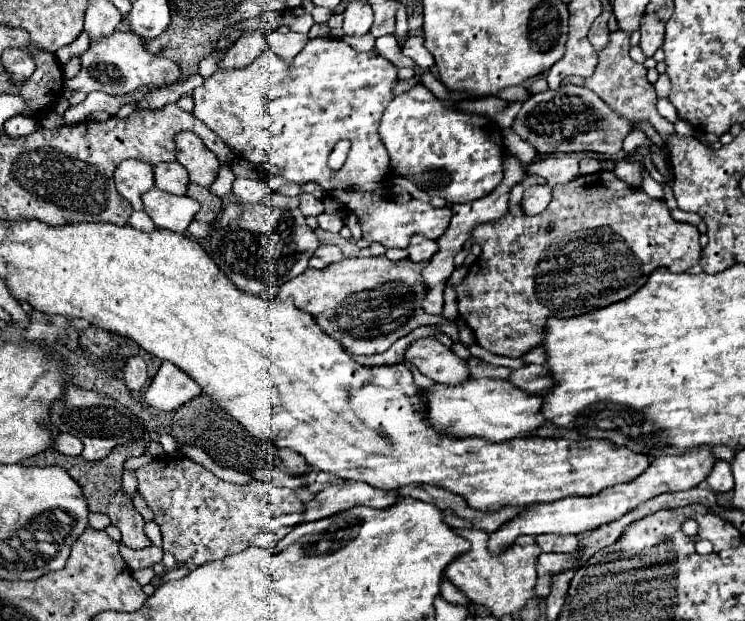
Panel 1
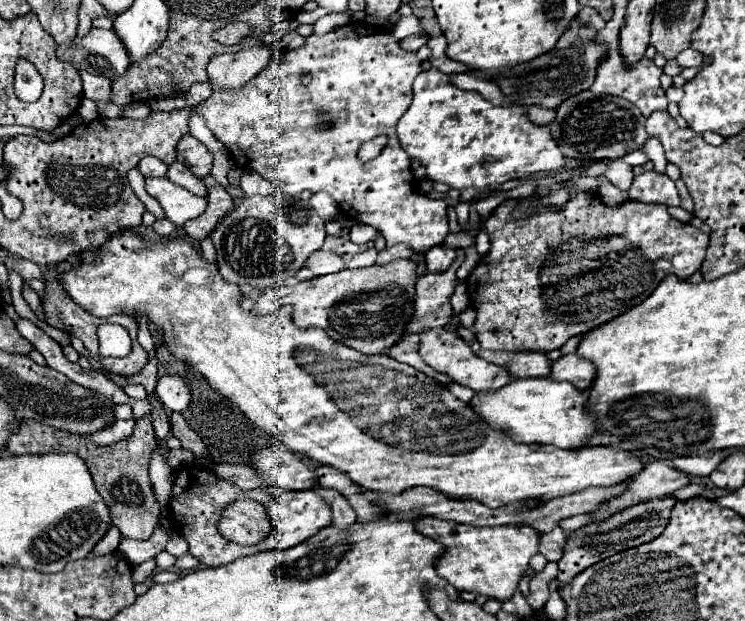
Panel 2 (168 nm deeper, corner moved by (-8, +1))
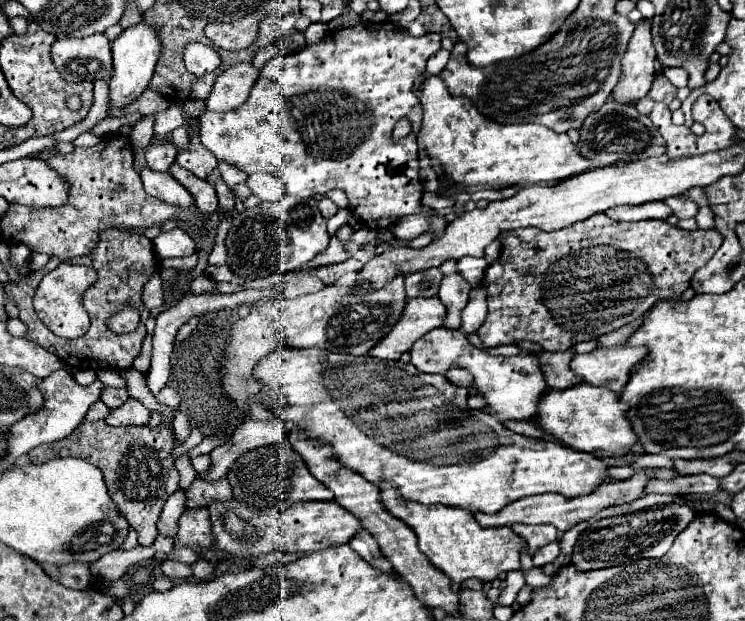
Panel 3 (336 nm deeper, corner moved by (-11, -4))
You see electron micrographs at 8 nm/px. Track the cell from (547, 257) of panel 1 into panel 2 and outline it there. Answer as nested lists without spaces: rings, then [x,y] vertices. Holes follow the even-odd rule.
[[[581,193],[581,195],[573,197],[567,203],[567,209],[563,209],[563,211],[543,211],[543,213],[537,211],[537,213],[533,213],[533,217],[525,217],[519,221],[511,219],[511,221],[503,223],[495,233],[489,233],[489,241],[491,241],[491,251],[485,255],[481,267],[475,267],[469,275],[469,287],[471,287],[469,297],[471,297],[471,305],[477,309],[477,319],[475,319],[477,341],[481,343],[483,349],[493,349],[493,351],[553,351],[553,349],[561,349],[567,343],[567,339],[589,333],[591,329],[619,317],[627,309],[645,301],[655,291],[659,281],[663,281],[665,275],[689,279],[695,271],[699,271],[699,267],[705,259],[705,249],[707,249],[709,237],[703,231],[699,231],[697,227],[673,219],[667,213],[665,205],[647,205],[647,203],[627,201],[619,207],[611,209],[611,207],[603,205],[603,201],[597,195]]]

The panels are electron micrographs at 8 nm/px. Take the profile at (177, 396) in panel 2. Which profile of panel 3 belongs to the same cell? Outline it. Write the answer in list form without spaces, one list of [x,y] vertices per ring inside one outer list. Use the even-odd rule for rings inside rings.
[[[162,388],[160,394],[156,396],[156,400],[158,400],[160,404],[170,406],[170,408],[178,408],[178,406],[180,406],[180,396],[178,396],[176,390],[172,390],[172,388]]]

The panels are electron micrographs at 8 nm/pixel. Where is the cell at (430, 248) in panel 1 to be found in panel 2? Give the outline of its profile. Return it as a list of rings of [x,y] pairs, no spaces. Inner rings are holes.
[[[433,247],[425,253],[425,261],[427,261],[427,269],[431,273],[443,273],[443,269],[449,269],[449,265],[455,261],[457,253],[453,249],[447,247]]]

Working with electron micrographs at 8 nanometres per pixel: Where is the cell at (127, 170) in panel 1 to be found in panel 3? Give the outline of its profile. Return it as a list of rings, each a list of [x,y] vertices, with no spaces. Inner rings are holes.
[[[172,142],[160,144],[160,146],[148,146],[146,148],[146,162],[150,170],[156,172],[168,172],[168,168],[174,164],[176,158],[176,148]]]

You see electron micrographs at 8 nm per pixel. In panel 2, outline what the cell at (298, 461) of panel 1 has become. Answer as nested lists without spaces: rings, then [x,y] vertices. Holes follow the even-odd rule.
[[[317,485],[313,491],[317,491],[325,501],[329,501],[331,511],[333,511],[333,525],[335,525],[337,529],[349,529],[349,525],[355,523],[355,513],[353,513],[349,501],[347,501],[343,495],[339,495],[339,493],[333,491],[333,489],[319,487],[319,485]]]

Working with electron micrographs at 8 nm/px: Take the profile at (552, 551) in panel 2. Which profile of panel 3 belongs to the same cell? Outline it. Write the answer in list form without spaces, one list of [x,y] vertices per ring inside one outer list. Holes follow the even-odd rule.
[[[552,542],[552,544],[548,544],[548,546],[540,548],[540,550],[536,550],[536,554],[532,556],[534,566],[544,566],[544,564],[552,562],[558,554],[560,554],[560,544],[558,544],[558,542]]]

